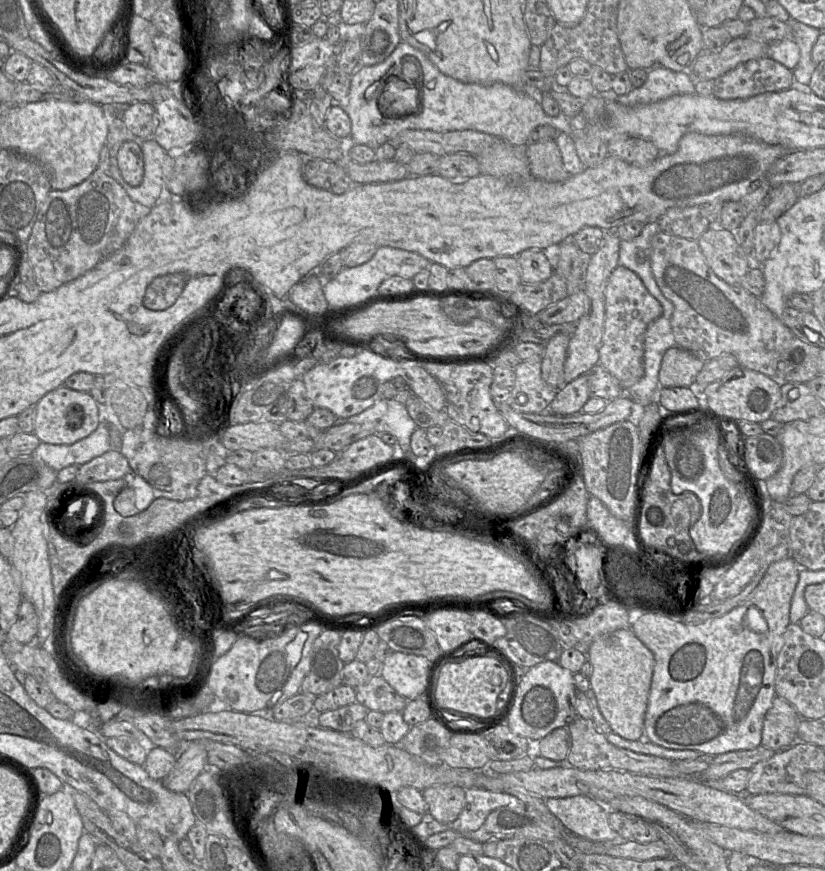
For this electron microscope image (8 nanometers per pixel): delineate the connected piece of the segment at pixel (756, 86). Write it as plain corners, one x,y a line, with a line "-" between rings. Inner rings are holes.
767,56
749,60
713,80
712,95
718,99
747,99
766,92
789,89
792,70

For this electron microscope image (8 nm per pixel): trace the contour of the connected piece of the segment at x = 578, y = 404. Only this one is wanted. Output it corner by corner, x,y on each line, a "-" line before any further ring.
581,375
556,390
548,411
556,415
572,415
581,412
583,405
590,398
587,375

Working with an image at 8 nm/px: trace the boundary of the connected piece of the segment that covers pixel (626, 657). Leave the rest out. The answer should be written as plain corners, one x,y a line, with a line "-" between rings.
624,628
597,637
587,648
586,656
592,667
590,688
612,732
631,741
645,739
644,720
654,669
653,653
635,636
631,628

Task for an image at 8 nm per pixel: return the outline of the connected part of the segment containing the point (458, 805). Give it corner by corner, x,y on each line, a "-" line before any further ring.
433,785
422,791
428,813
440,823
455,821
465,806
466,789
457,785

